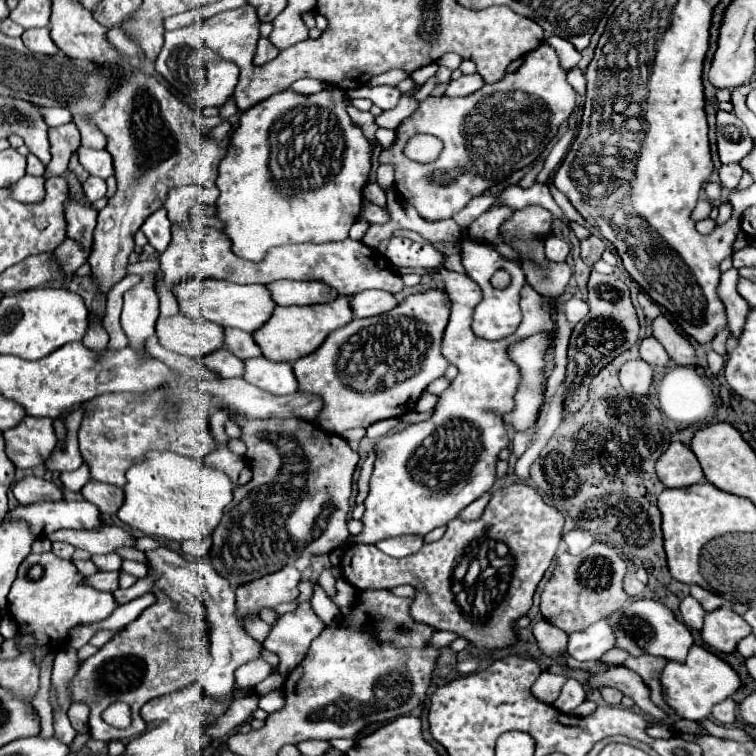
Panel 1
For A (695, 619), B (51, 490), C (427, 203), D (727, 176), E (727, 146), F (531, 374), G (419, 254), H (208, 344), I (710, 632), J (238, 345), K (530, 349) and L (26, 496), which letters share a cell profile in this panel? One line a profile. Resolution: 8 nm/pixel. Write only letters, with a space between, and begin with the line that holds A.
A
B L
C
D
E
F K
G
H
I
J

